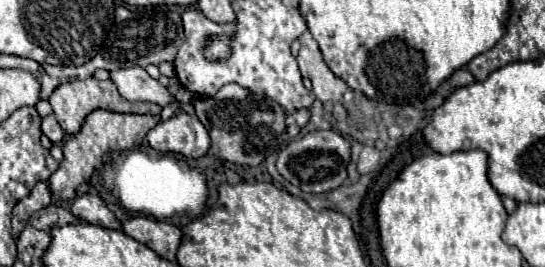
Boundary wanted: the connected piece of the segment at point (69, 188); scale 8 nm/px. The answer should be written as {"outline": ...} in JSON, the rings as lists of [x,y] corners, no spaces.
{"outline":[[[95,110],[85,118],[85,124],[79,134],[71,136],[65,146],[63,146],[63,162],[59,170],[49,178],[49,190],[51,194],[61,200],[73,200],[77,194],[77,188],[85,182],[89,182],[91,174],[95,168],[103,164],[103,156],[109,152],[121,152],[121,150],[133,150],[143,144],[147,132],[157,126],[161,116],[151,116],[151,114],[117,114],[109,110]]]}

